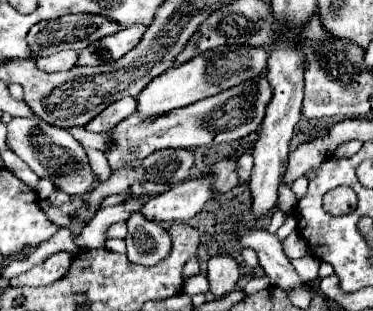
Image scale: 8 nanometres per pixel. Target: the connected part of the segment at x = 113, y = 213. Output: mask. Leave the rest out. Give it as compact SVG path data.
M130 200L130 202L124 202L124 204L114 206L114 208L102 208L82 228L82 232L76 234L76 244L80 248L98 248L98 246L102 246L102 234L106 232L106 228L114 222L120 222L120 220L128 218L130 212L136 212L140 208L142 208L142 204L138 200Z

